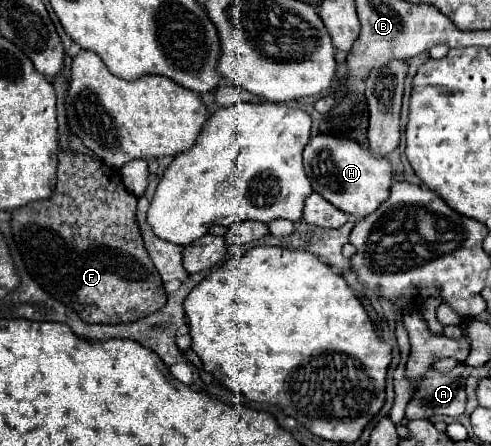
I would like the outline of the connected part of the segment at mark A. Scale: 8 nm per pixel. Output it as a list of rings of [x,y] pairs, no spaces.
[[[459,363],[447,373],[433,369],[421,383],[417,397],[407,405],[407,419],[431,419],[437,415],[459,417],[465,413],[465,381],[471,377],[471,367]]]

